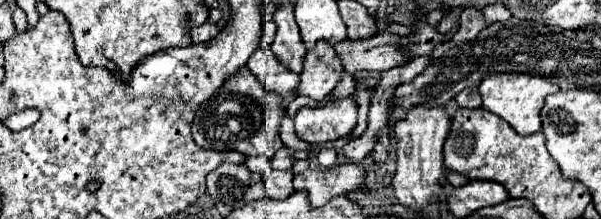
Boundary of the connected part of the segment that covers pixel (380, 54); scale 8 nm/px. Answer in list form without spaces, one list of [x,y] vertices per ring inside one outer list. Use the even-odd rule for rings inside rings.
[[[377,33],[369,41],[341,41],[335,45],[335,51],[343,59],[347,73],[355,75],[357,71],[387,71],[399,65],[399,47],[389,45],[383,33]]]

